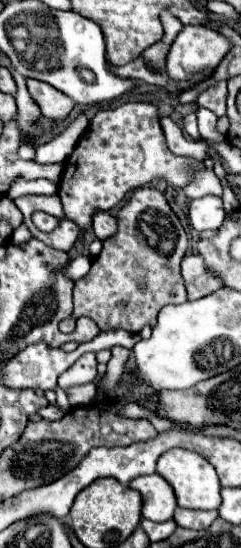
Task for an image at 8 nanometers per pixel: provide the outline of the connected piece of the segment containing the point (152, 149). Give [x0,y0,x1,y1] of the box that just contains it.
[57,102,205,230]

